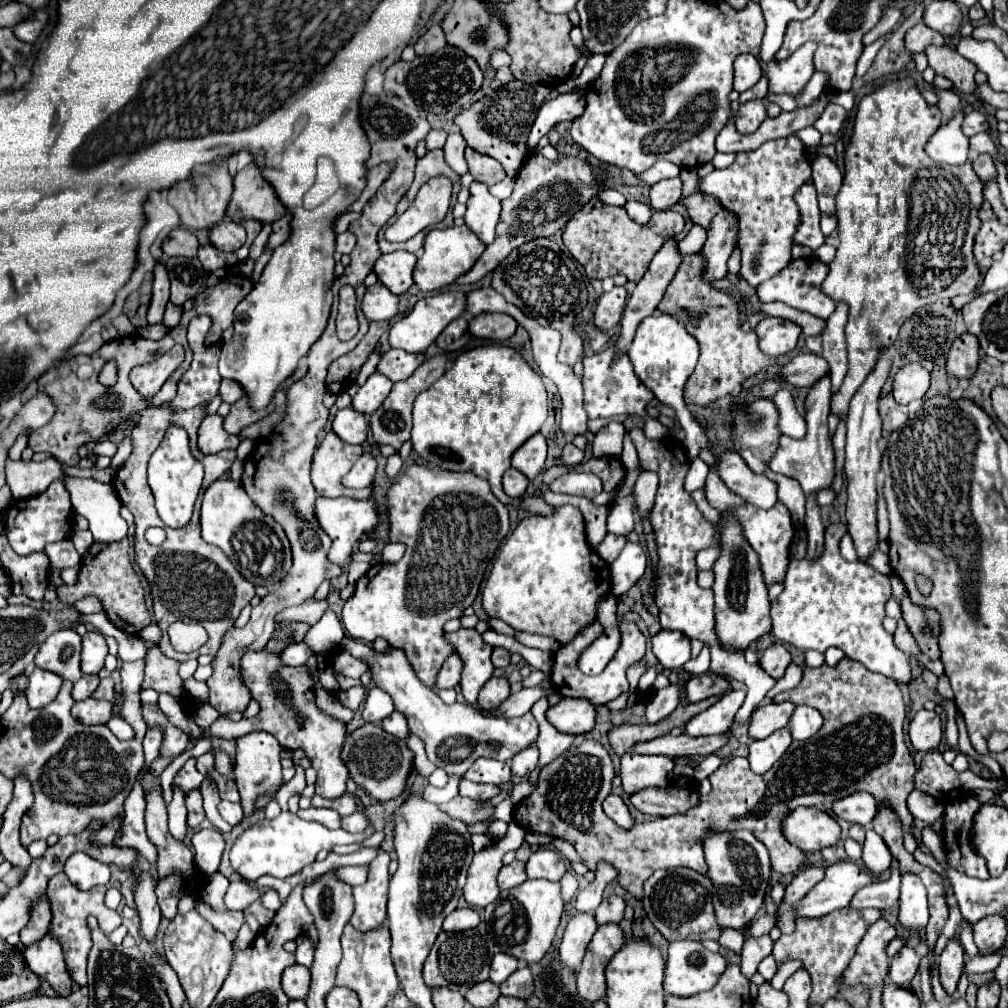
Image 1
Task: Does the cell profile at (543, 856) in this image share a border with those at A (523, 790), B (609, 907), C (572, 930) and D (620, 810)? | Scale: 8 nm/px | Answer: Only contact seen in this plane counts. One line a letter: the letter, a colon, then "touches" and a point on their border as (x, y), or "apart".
A: apart
B: apart
C: apart
D: apart

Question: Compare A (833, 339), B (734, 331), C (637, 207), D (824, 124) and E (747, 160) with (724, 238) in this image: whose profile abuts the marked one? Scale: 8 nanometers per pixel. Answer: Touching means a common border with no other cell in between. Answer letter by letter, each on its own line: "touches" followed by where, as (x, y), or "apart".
A: apart
B: touches (704, 268)
C: apart
D: apart
E: touches (738, 223)

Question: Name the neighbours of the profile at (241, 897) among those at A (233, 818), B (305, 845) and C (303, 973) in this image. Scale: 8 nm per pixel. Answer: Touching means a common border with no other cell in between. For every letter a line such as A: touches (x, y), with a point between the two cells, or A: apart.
A: apart
B: touches (245, 880)
C: apart

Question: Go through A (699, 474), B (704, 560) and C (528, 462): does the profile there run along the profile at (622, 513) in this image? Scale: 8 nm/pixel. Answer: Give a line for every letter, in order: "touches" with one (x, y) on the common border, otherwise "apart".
A: apart
B: apart
C: apart

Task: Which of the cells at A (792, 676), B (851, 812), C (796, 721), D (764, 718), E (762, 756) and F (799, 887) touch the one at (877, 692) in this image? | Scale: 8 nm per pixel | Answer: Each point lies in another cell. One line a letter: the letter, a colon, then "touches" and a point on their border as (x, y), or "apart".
A: touches (791, 688)
B: touches (852, 793)
C: touches (820, 727)
D: touches (786, 700)
E: touches (771, 766)
F: touches (796, 871)

